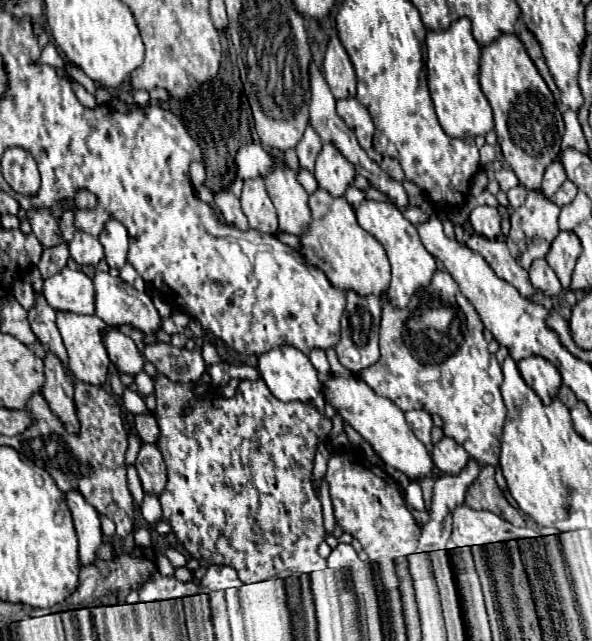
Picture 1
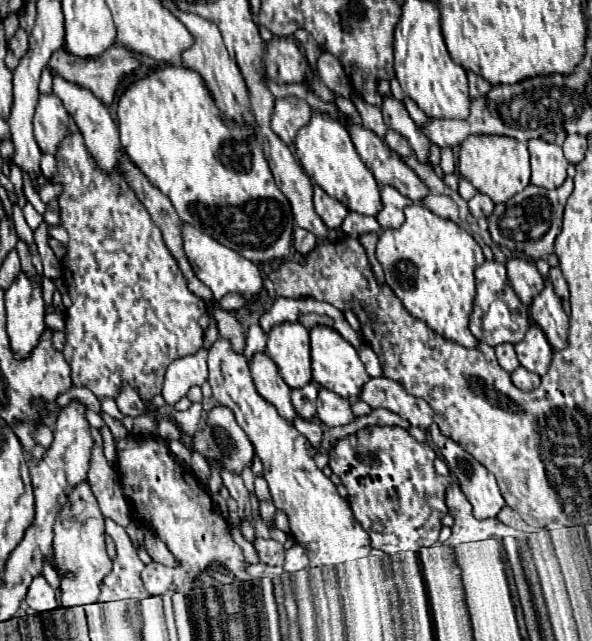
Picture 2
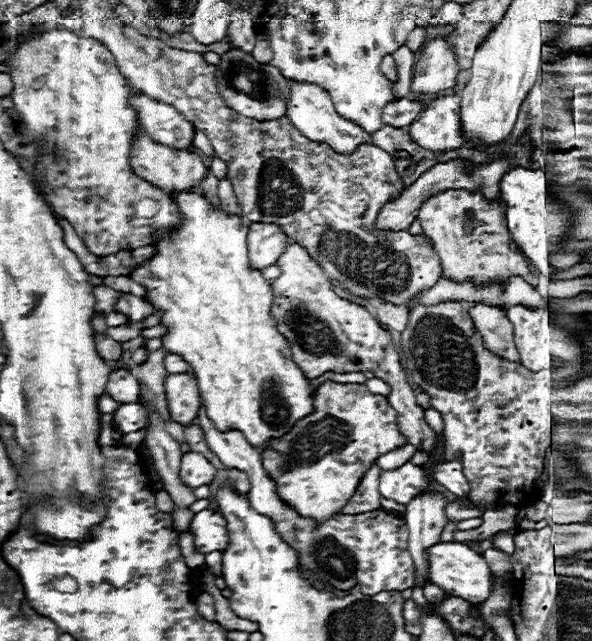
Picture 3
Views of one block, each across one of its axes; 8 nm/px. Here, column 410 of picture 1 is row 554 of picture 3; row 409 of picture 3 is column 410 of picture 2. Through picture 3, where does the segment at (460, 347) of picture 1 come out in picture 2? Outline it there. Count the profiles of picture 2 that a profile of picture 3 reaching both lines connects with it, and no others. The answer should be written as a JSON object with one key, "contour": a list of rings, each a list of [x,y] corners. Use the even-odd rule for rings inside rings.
{"contour":[[[384,186],[382,194],[382,210],[376,214],[376,220],[382,228],[400,228],[404,222],[404,208],[412,204],[406,196],[402,196],[396,188]]]}

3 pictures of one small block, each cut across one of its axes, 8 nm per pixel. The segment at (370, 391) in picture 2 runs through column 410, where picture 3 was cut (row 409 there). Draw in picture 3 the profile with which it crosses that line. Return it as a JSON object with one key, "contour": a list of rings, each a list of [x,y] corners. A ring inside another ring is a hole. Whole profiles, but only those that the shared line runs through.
{"contour":[[[290,242],[284,254],[278,258],[280,276],[272,280],[274,302],[270,308],[272,318],[278,324],[278,332],[286,336],[292,346],[292,358],[300,366],[306,378],[318,378],[324,372],[368,372],[372,370],[376,378],[384,380],[392,392],[386,396],[390,406],[398,412],[398,428],[418,450],[440,454],[440,436],[428,426],[424,418],[424,408],[416,402],[416,394],[408,384],[406,372],[398,360],[396,346],[388,330],[384,330],[372,314],[352,304],[344,298],[338,298],[332,292],[326,272],[316,264],[304,246]]]}

